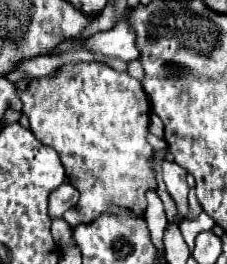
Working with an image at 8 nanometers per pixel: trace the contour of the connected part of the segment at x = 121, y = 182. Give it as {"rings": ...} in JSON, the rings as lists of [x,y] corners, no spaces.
{"rings":[[[103,62],[71,63],[53,70],[49,76],[33,78],[27,92],[23,92],[21,102],[23,102],[23,112],[31,120],[31,130],[35,132],[35,136],[39,136],[39,140],[43,140],[47,146],[53,146],[59,152],[59,158],[67,168],[71,184],[75,184],[75,188],[81,194],[79,202],[63,214],[63,218],[71,224],[71,228],[75,224],[91,222],[95,216],[105,212],[109,204],[135,208],[135,212],[141,214],[145,212],[147,208],[145,190],[155,188],[157,182],[147,164],[147,158],[153,148],[145,140],[151,106],[139,80]]]}

